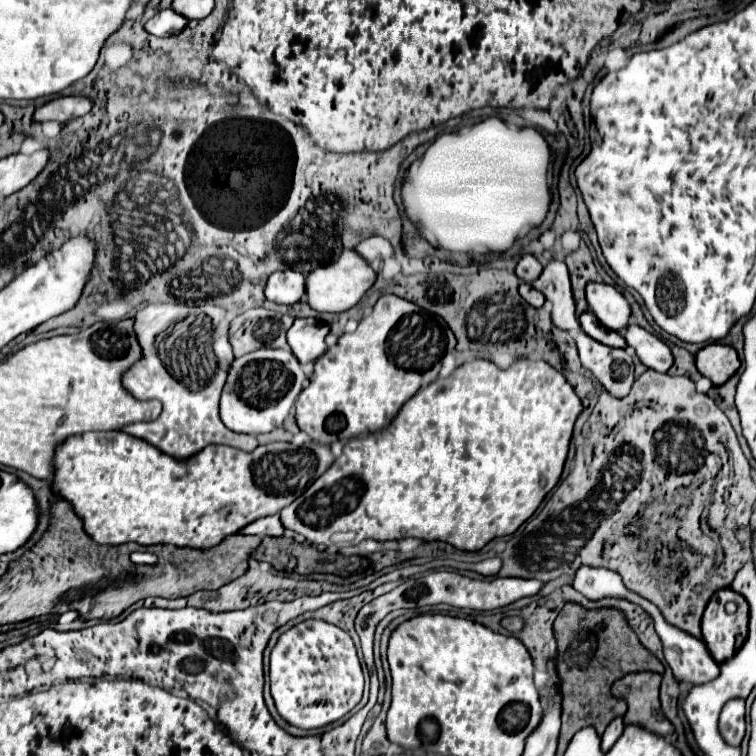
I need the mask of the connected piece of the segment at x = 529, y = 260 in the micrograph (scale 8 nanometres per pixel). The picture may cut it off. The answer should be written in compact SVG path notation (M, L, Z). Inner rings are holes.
M525 254L525 256L519 260L519 264L517 264L517 268L515 268L515 274L517 274L523 282L531 284L533 280L537 280L537 276L541 274L541 270L543 270L543 266L539 264L539 260L537 260L533 254Z

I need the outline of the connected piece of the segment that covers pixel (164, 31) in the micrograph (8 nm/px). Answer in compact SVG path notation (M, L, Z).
M167 8L167 10L159 10L153 18L149 18L145 22L145 30L153 36L175 36L179 34L185 24L189 20L181 14L177 14L173 8Z

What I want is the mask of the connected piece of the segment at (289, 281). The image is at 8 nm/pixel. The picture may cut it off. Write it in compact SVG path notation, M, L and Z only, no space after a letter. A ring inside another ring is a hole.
M297 270L275 272L269 276L265 296L275 304L297 304L305 296L305 276Z

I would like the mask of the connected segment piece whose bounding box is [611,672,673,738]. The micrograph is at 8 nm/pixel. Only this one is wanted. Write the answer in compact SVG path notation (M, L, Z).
M653 672L627 674L617 680L611 688L613 696L627 702L627 714L623 722L641 726L657 736L671 736L673 724L663 716L659 704L659 684L661 676Z

